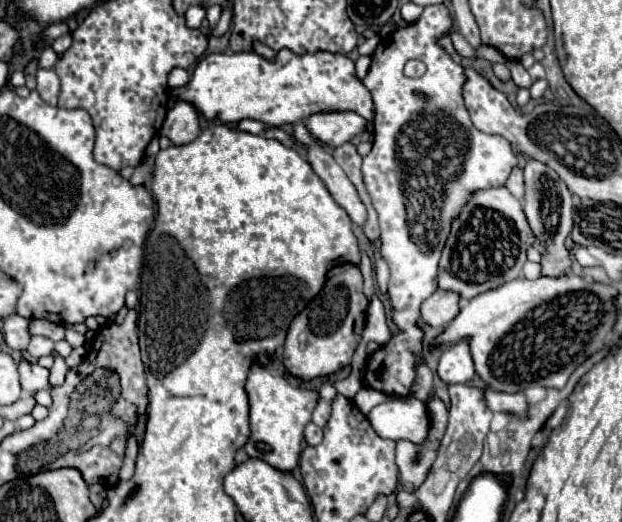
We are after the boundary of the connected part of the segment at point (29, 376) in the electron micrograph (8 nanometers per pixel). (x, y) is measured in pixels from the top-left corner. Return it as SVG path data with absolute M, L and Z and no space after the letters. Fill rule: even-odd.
M23 359L19 363L19 375L21 375L21 387L27 393L49 389L49 369L45 369L37 363L29 363Z

